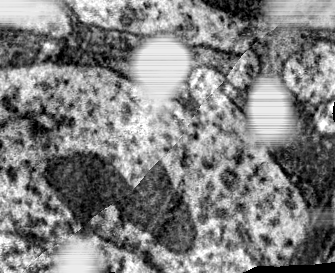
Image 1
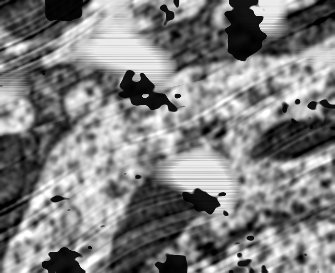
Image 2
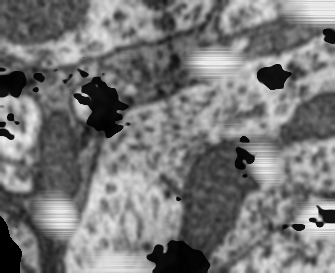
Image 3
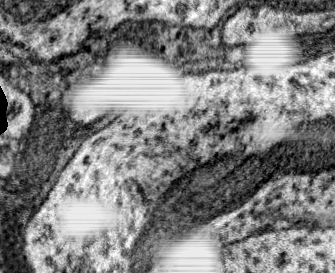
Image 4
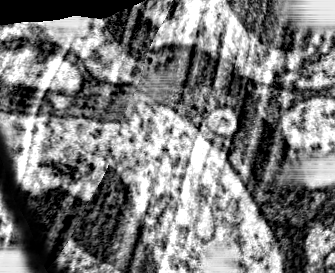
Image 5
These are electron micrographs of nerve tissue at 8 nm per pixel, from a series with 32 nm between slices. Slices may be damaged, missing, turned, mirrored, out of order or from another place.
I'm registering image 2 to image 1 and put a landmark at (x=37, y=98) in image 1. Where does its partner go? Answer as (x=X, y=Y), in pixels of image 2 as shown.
(x=223, y=104)

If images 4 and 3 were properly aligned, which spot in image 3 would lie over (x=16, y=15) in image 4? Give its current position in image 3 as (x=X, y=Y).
(x=15, y=39)

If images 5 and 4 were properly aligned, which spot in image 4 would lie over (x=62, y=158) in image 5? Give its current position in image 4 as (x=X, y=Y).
(x=232, y=114)

